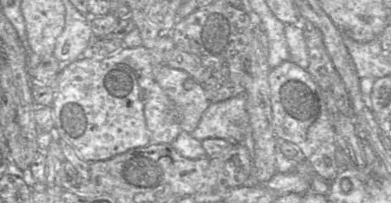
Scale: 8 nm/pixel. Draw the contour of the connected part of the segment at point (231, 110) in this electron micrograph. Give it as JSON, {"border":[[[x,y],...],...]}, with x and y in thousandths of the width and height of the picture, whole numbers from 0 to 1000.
{"border":[[[616,458],[578,493],[537,507],[501,635],[486,660],[509,695],[558,680],[616,700],[629,611],[629,468]]]}

